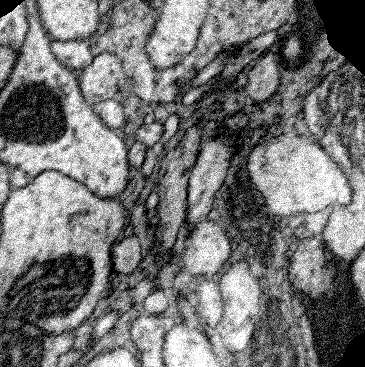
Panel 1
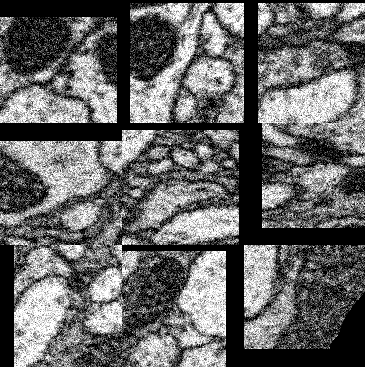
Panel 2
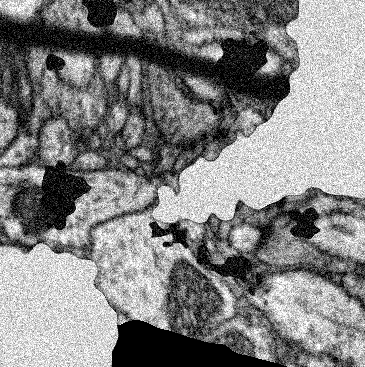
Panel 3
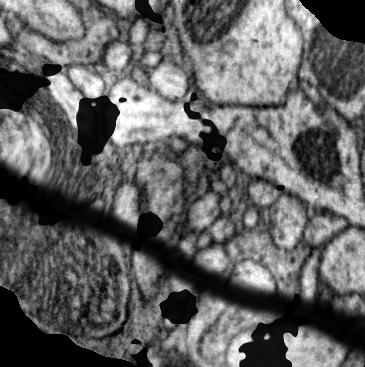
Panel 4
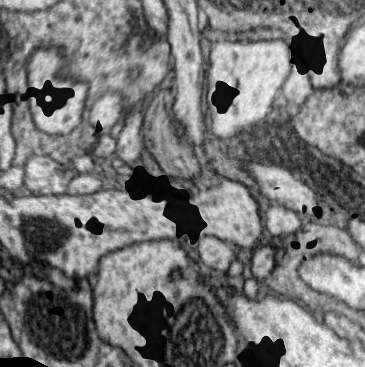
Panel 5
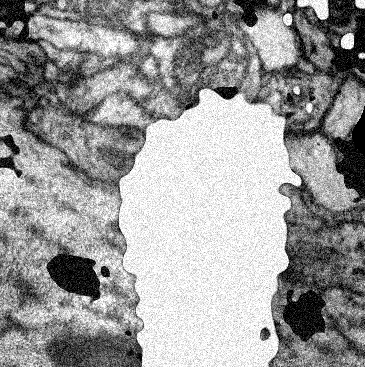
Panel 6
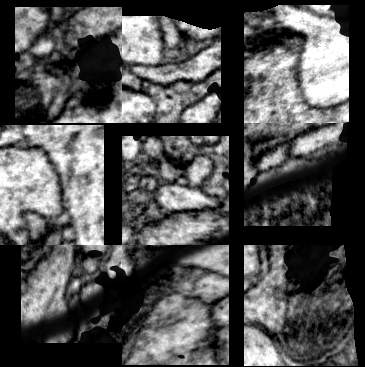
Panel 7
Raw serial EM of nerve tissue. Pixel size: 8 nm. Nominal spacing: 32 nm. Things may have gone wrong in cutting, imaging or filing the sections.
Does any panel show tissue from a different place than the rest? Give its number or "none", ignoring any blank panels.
6

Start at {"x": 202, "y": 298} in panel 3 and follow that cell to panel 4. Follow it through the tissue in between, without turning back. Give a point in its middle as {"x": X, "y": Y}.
{"x": 235, "y": 20}

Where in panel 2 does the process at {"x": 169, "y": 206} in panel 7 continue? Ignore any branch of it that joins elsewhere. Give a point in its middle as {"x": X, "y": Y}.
{"x": 186, "y": 159}

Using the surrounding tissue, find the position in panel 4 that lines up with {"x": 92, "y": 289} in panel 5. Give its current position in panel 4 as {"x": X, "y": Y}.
{"x": 295, "y": 80}

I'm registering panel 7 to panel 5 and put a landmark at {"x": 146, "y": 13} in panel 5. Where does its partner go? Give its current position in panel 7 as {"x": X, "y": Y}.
{"x": 271, "y": 146}

